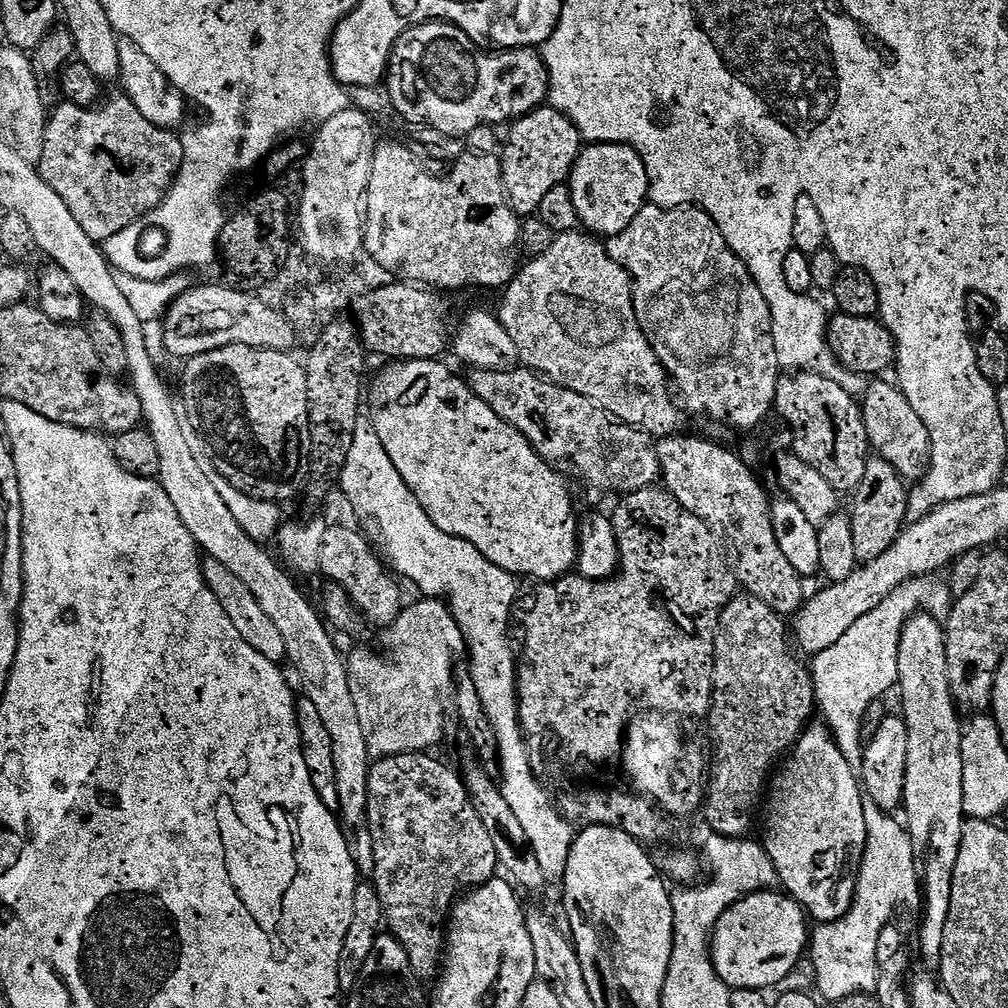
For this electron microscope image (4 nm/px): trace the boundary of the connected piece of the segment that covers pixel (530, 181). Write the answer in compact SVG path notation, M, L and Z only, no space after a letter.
M551 106L535 108L511 125L512 133L504 144L500 169L508 205L521 218L539 213L542 198L554 186L565 183L580 156L582 137L568 116Z

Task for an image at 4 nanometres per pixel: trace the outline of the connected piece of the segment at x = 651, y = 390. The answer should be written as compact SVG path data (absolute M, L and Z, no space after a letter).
M584 230L562 232L557 235L556 240L550 246L550 250L546 250L546 254L533 256L527 263L525 268L523 265L517 271L516 277L510 281L508 287L503 289L504 301L501 302L500 309L498 309L502 326L506 326L506 334L510 334L510 338L514 338L514 346L518 346L520 364L566 390L574 390L578 394L590 398L609 416L619 420L621 424L629 424L630 427L638 428L653 438L663 438L679 433L681 431L680 412L682 413L682 408L670 391L670 377L664 369L652 341L648 339L647 334L640 327L640 320L636 316L636 302L632 298L632 276L622 266L618 266L618 262L614 262L614 258L610 258L607 247L595 235Z

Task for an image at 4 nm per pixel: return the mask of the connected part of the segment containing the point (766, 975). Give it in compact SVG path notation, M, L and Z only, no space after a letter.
M769 890L737 899L735 906L722 914L711 936L711 960L722 982L732 990L769 990L782 983L803 956L805 959L810 924L804 909L791 896Z

